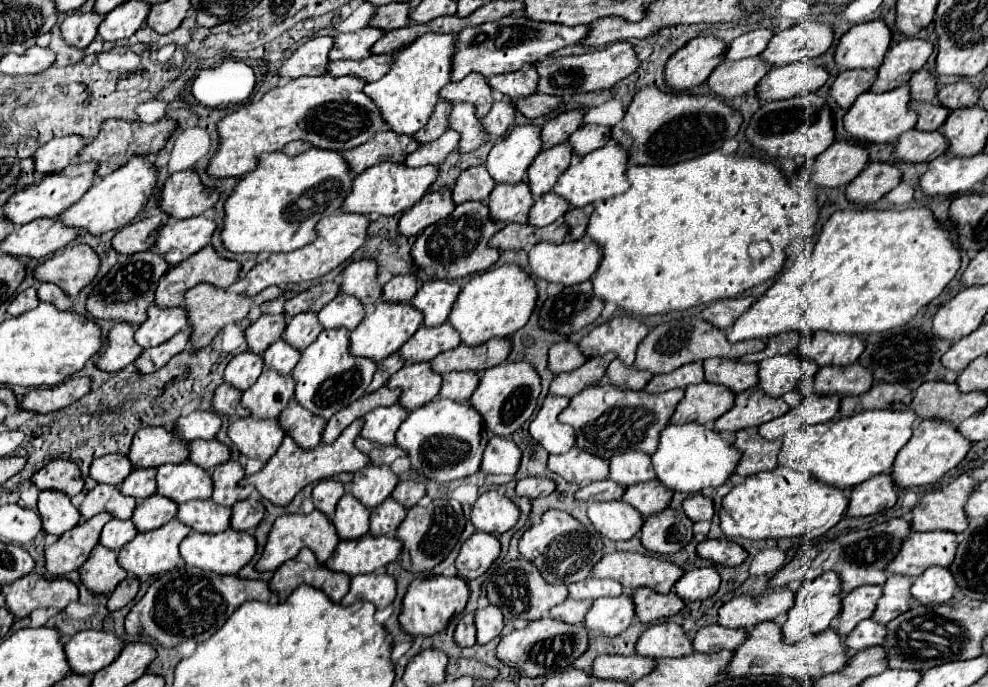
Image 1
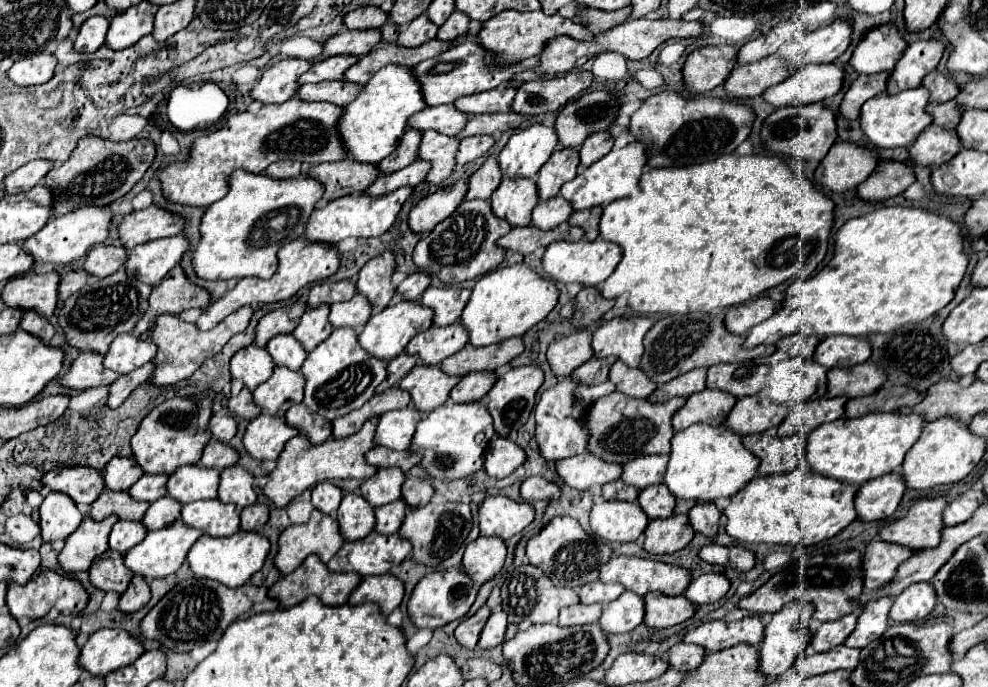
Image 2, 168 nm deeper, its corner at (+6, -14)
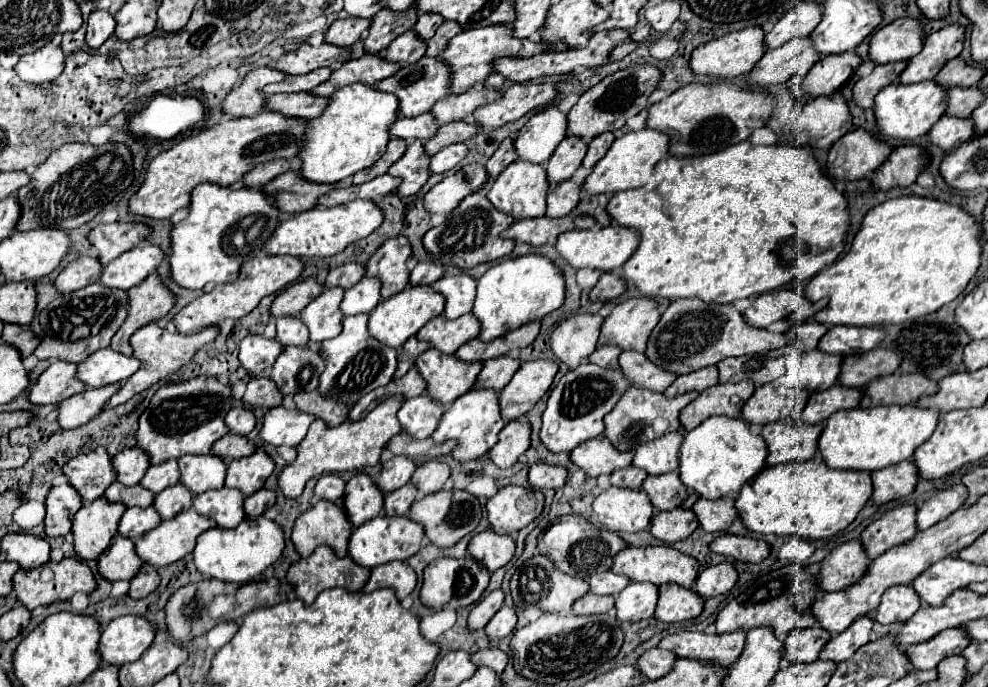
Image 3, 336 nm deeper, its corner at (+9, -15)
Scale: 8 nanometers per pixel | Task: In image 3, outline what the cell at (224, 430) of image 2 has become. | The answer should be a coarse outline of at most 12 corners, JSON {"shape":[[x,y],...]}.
{"shape":[[236,407],[224,423],[234,435],[248,435],[256,419],[250,409]]}

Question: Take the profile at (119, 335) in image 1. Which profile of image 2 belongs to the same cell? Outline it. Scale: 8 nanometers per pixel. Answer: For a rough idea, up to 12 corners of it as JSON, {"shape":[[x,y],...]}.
{"shape":[[81,352],[57,380],[69,390],[109,386],[119,374],[103,356]]}

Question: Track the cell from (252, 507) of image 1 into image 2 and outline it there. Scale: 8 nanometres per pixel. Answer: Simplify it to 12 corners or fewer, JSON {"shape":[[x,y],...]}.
{"shape":[[267,504],[241,510],[241,530],[261,530],[269,520]]}

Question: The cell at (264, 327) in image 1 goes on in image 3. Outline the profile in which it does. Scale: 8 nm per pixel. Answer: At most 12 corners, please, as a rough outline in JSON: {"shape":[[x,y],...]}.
{"shape":[[316,279],[300,281],[280,293],[270,313],[296,317],[324,291]]}

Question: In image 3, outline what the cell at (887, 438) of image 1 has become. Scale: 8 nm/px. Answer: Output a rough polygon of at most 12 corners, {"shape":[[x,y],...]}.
{"shape":[[914,405],[834,413],[818,439],[832,469],[912,457],[940,413]]}

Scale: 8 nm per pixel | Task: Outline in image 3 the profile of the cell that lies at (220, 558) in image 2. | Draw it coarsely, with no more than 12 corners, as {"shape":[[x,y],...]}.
{"shape":[[262,515],[212,527],[192,555],[204,577],[242,585],[284,551]]}

